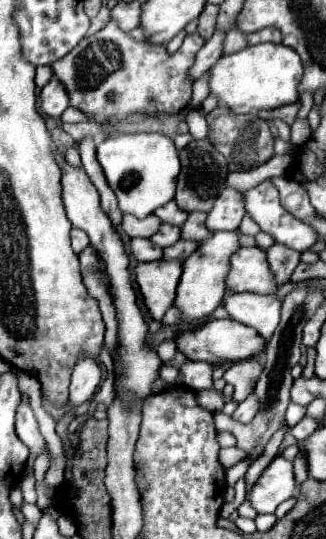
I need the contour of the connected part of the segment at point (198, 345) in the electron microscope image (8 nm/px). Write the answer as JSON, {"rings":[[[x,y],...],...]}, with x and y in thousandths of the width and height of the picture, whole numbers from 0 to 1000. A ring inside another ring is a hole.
{"rings":[[[647,594],[629,605],[567,616],[543,627],[543,646],[580,664],[580,668],[623,668],[641,672],[647,679],[678,679],[696,672],[733,672],[733,668],[764,668],[813,653],[819,631],[776,609],[721,597],[721,594]]]}

